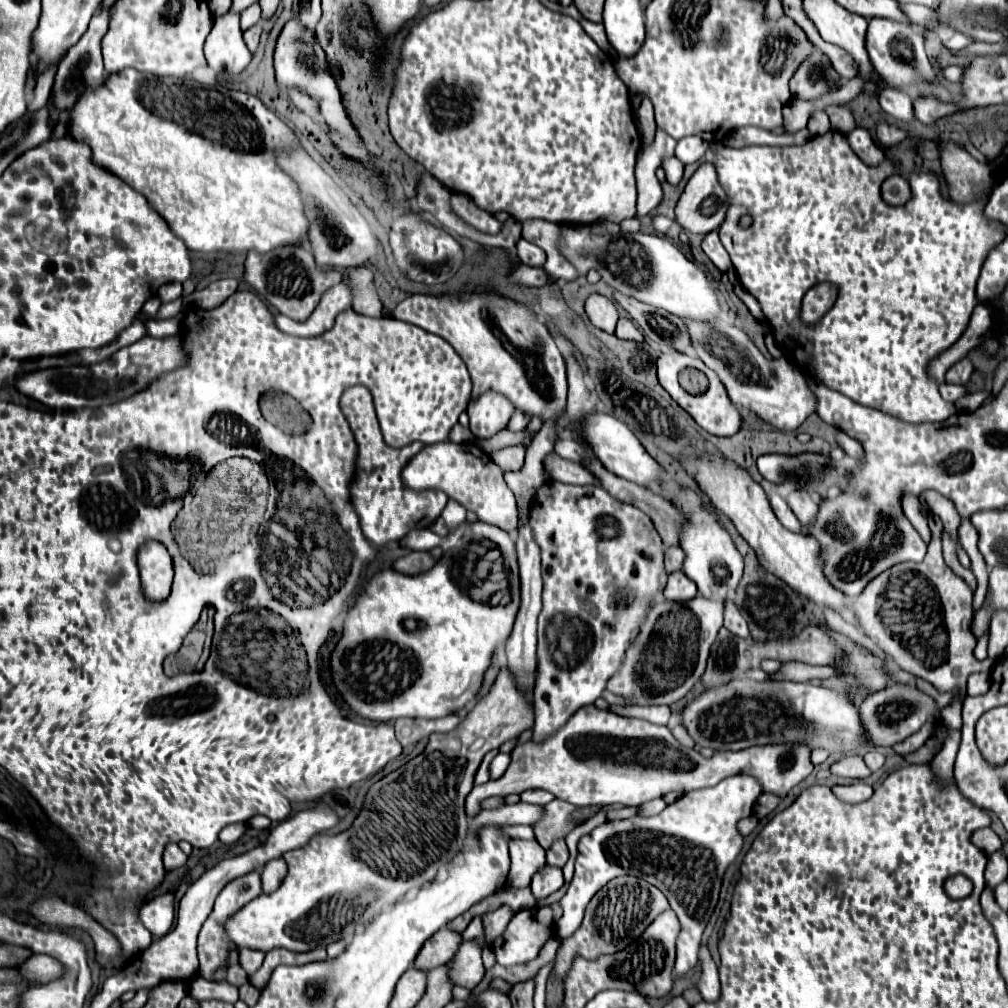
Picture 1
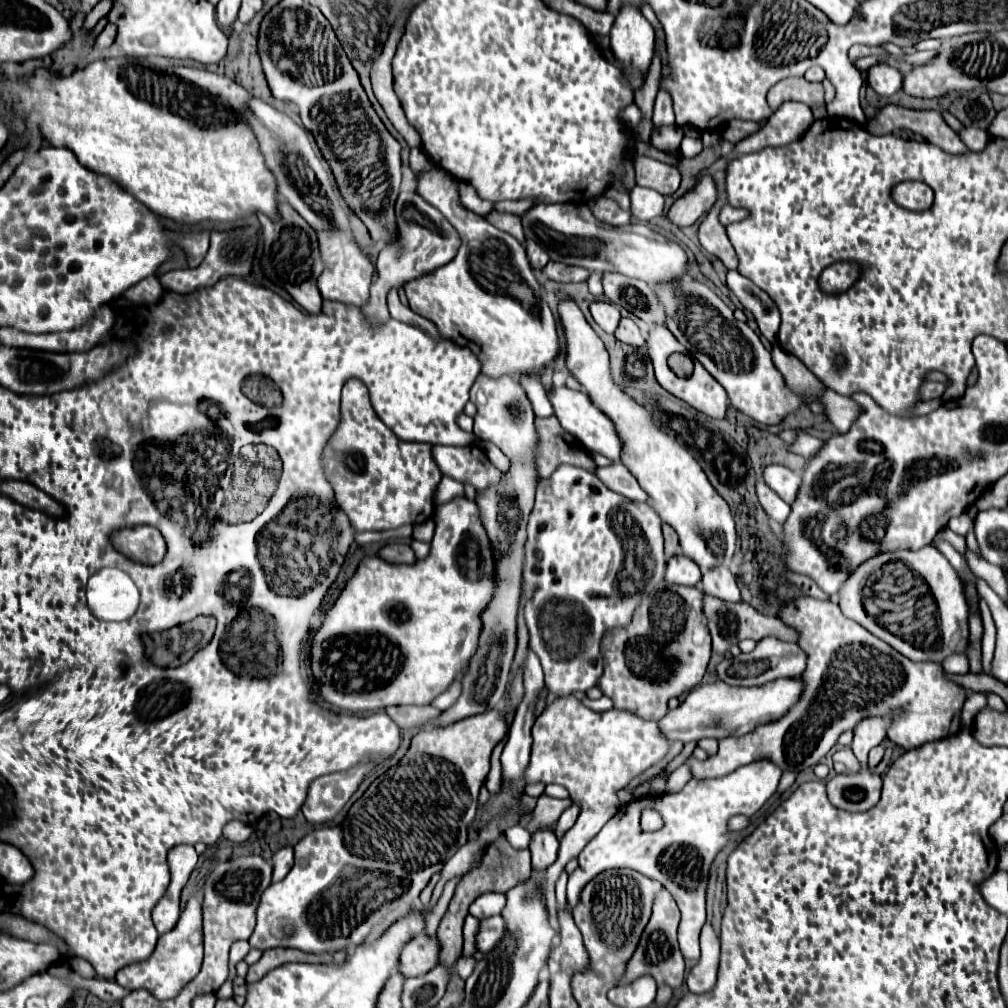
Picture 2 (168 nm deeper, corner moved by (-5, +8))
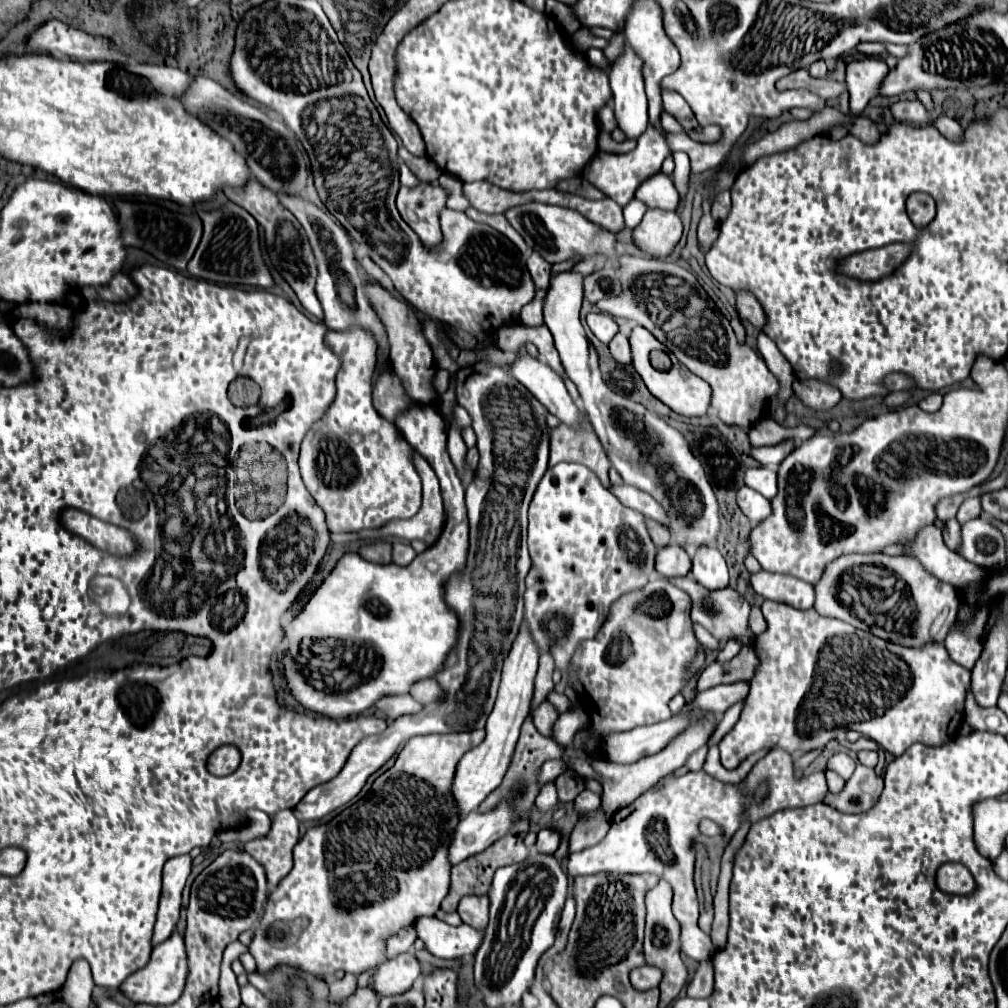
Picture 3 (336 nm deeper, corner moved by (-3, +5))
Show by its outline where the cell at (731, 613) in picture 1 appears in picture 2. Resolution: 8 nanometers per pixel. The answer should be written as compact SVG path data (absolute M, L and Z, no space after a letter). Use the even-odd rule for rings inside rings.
M718 566L714 570L704 572L702 590L716 596L716 598L726 600L726 602L740 602L742 600L736 578L726 566Z

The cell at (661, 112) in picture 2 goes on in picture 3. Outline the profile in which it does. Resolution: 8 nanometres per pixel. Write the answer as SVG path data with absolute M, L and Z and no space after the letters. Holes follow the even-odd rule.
M638 1L638 9L634 9L634 13L630 13L630 17L626 19L624 35L626 35L628 43L632 45L632 49L644 59L644 83L646 83L646 95L648 95L648 115L650 115L650 123L656 125L656 123L660 123L660 115L664 113L660 81L678 69L678 65L680 65L678 49L674 47L670 37L664 33L660 9L654 1Z

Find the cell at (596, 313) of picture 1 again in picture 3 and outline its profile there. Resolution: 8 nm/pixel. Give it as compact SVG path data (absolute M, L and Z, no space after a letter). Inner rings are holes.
M588 313L586 323L602 343L610 343L610 339L618 333L618 325L616 325L614 317L610 317L606 313Z

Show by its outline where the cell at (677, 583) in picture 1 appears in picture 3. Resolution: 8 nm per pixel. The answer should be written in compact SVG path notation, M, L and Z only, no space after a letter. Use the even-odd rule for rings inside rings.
M668 545L664 549L658 551L658 557L656 557L656 571L666 577L666 579L672 579L672 577L686 577L692 569L692 559L690 555L678 547L678 545Z

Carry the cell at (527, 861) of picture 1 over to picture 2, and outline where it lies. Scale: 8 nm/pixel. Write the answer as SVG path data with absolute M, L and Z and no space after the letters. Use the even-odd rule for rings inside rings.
M522 826L510 828L504 836L506 836L506 840L508 840L514 848L528 848L530 838L532 838L532 834L530 834L526 828L522 828Z

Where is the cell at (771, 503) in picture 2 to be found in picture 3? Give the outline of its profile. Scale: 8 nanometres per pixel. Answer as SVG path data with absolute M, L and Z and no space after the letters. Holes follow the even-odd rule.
M750 487L738 489L738 505L754 525L762 523L766 517L772 515L770 501L766 497L762 497L758 491L750 489Z

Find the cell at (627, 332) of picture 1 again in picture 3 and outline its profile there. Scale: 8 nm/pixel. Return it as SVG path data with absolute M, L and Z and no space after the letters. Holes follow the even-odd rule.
M622 331L618 335L614 335L614 339L610 341L610 353L616 357L616 361L620 361L622 365L630 365L632 361L632 353L630 353L630 341L628 335L624 335Z

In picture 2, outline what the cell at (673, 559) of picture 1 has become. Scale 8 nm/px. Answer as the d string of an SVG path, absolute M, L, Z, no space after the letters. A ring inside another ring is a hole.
M662 524L662 534L664 534L664 548L666 548L666 556L674 556L680 552L680 546L678 546L678 534L668 526L668 524Z

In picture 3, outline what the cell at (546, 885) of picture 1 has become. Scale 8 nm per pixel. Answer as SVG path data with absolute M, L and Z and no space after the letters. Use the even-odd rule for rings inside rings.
M542 829L542 831L538 833L538 837L536 837L534 847L536 847L538 853L552 855L552 853L558 849L558 843L560 843L558 831L554 831L554 829Z

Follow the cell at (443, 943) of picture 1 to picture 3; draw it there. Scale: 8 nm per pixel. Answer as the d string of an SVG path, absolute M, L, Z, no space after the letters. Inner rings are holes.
M402 953L386 963L382 963L376 973L374 973L374 989L378 989L378 993L382 997L386 995L394 995L394 993L404 993L406 989L412 987L412 983L422 975L422 967L420 961L416 959L416 955L410 953Z

